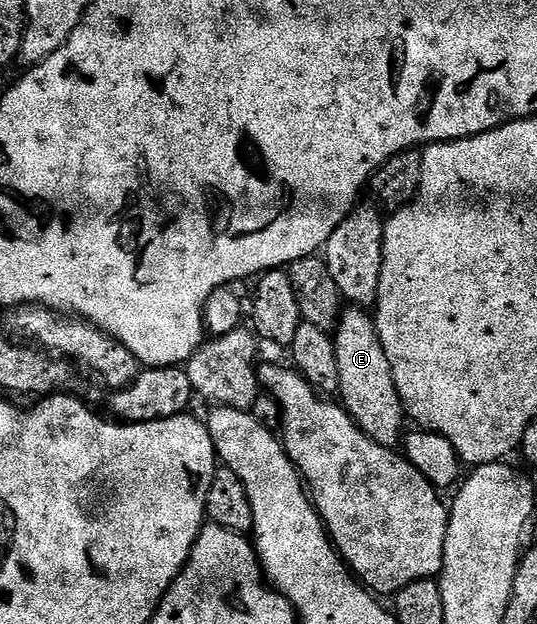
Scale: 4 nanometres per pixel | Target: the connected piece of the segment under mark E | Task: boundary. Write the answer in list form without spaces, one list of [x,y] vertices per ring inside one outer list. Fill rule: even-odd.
[[[348,306],[339,318],[333,338],[337,349],[337,395],[341,406],[370,439],[379,445],[398,448],[405,434],[405,408],[395,384],[393,369],[389,365],[389,357],[385,357],[385,345],[381,345],[374,318],[364,308]]]

